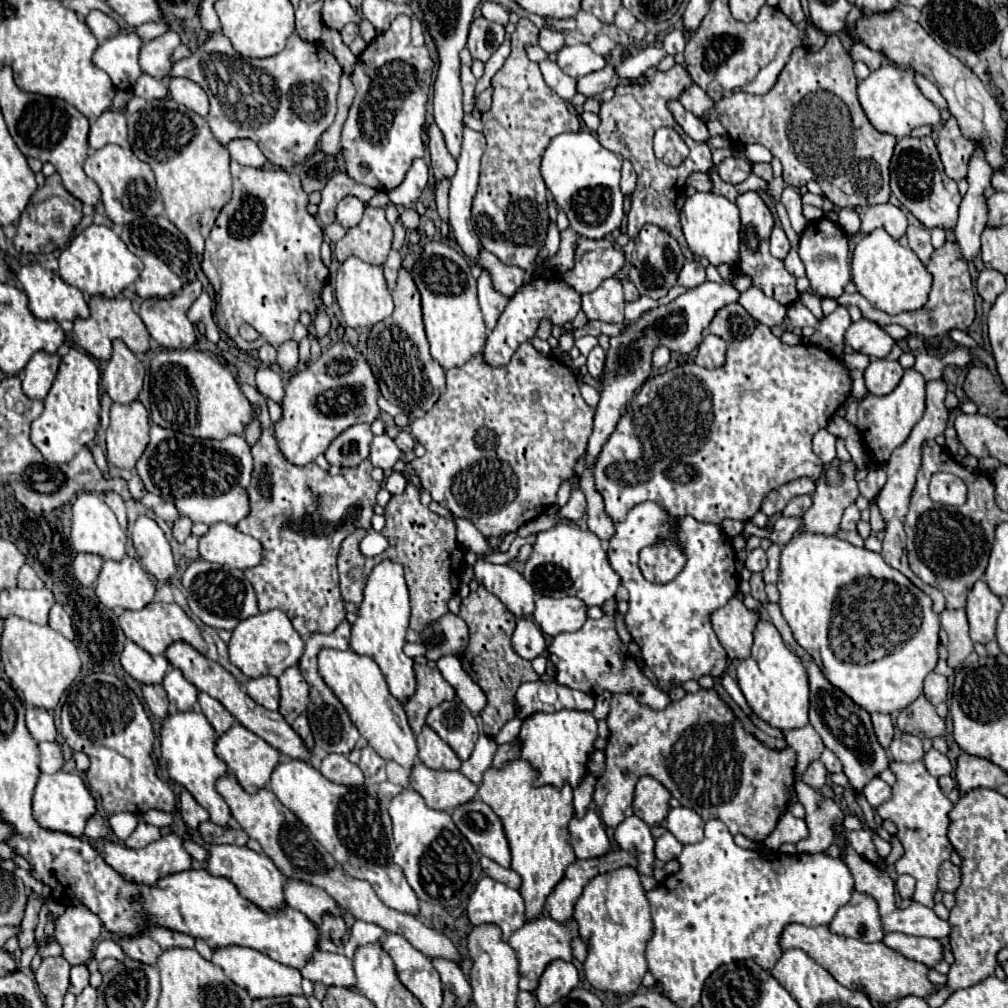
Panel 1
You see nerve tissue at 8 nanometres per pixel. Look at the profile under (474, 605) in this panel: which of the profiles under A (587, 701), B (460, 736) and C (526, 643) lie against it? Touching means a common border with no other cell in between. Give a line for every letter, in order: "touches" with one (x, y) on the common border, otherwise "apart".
A: touches (516, 692)
B: touches (479, 723)
C: touches (513, 647)

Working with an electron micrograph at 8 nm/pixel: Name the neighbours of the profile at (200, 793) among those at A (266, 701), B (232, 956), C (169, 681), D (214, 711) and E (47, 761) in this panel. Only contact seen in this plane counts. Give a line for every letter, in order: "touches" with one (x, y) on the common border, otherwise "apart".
A: apart
B: apart
C: touches (183, 711)
D: touches (208, 720)
E: apart

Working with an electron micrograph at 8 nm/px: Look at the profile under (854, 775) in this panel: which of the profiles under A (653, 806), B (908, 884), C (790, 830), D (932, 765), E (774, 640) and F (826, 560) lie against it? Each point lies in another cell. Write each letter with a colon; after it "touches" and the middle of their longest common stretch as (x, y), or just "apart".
A: apart
B: apart
C: apart
D: apart
E: touches (809, 690)
F: touches (840, 688)

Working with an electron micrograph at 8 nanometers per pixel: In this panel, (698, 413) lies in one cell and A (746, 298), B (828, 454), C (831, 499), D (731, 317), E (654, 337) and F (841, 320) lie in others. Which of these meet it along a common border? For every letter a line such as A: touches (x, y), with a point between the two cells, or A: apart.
A: touches (764, 325)
B: touches (812, 448)
C: touches (821, 473)
D: touches (743, 337)
E: touches (594, 478)
F: touches (823, 349)

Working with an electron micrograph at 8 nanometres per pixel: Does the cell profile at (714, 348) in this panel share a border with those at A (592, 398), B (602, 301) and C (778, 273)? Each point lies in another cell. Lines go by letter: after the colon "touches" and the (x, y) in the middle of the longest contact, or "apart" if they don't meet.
A: apart
B: apart
C: apart

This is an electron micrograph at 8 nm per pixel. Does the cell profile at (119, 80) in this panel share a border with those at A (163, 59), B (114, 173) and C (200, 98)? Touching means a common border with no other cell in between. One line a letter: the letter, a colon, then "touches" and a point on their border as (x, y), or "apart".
A: touches (138, 58)
B: apart
C: apart

